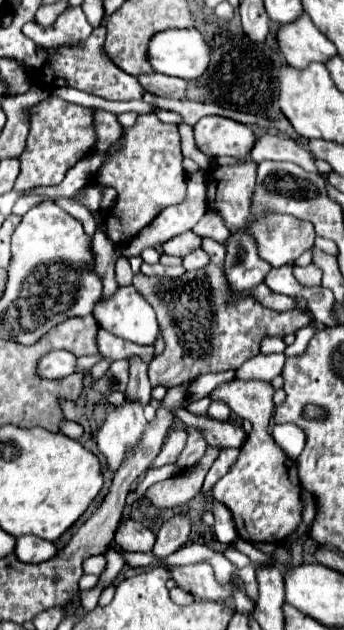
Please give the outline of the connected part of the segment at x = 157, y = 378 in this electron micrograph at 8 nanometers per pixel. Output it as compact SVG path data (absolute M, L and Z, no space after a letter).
M203 238L203 250L211 256L209 266L203 270L187 272L181 278L157 278L143 274L133 278L133 286L153 306L165 336L165 350L149 362L149 380L153 388L179 386L181 382L207 372L237 370L243 362L259 354L263 338L283 338L285 334L295 334L301 326L311 322L305 314L305 300L297 300L297 308L289 312L263 308L251 298L229 306L231 292L221 272L225 248L213 238Z

